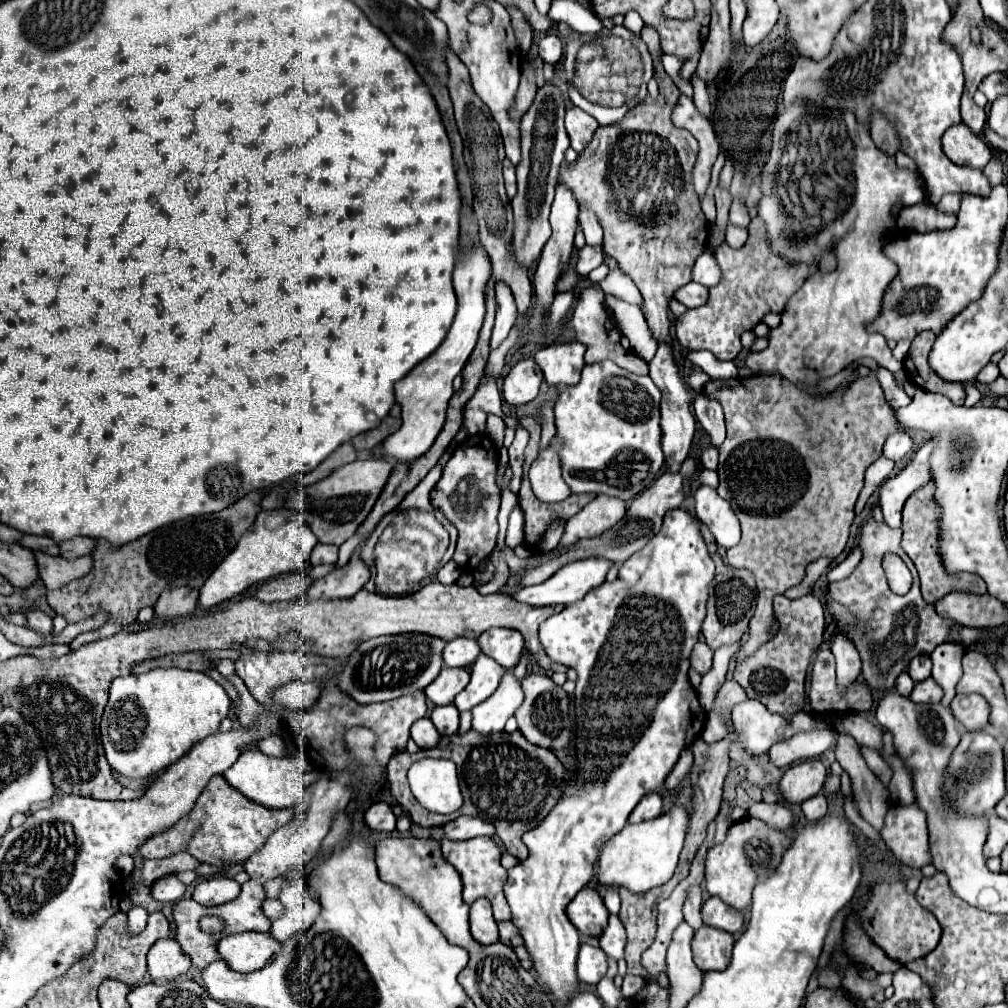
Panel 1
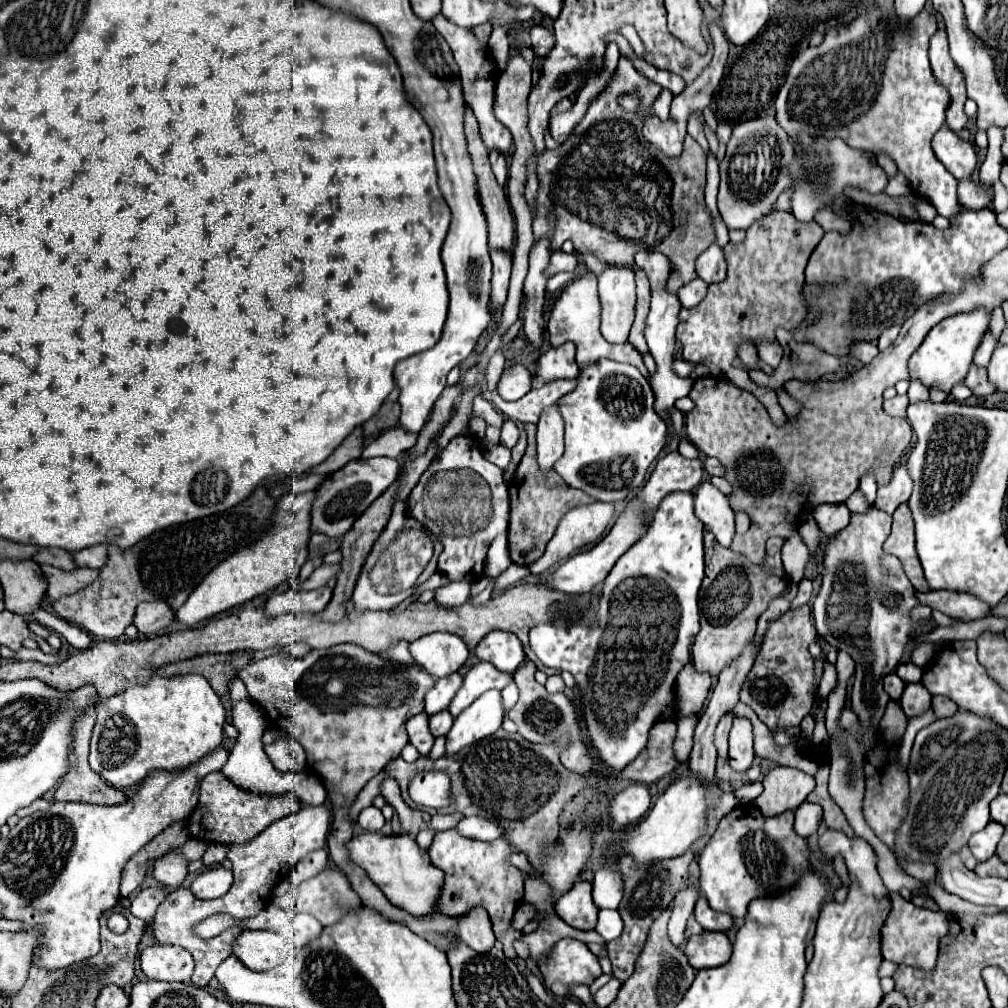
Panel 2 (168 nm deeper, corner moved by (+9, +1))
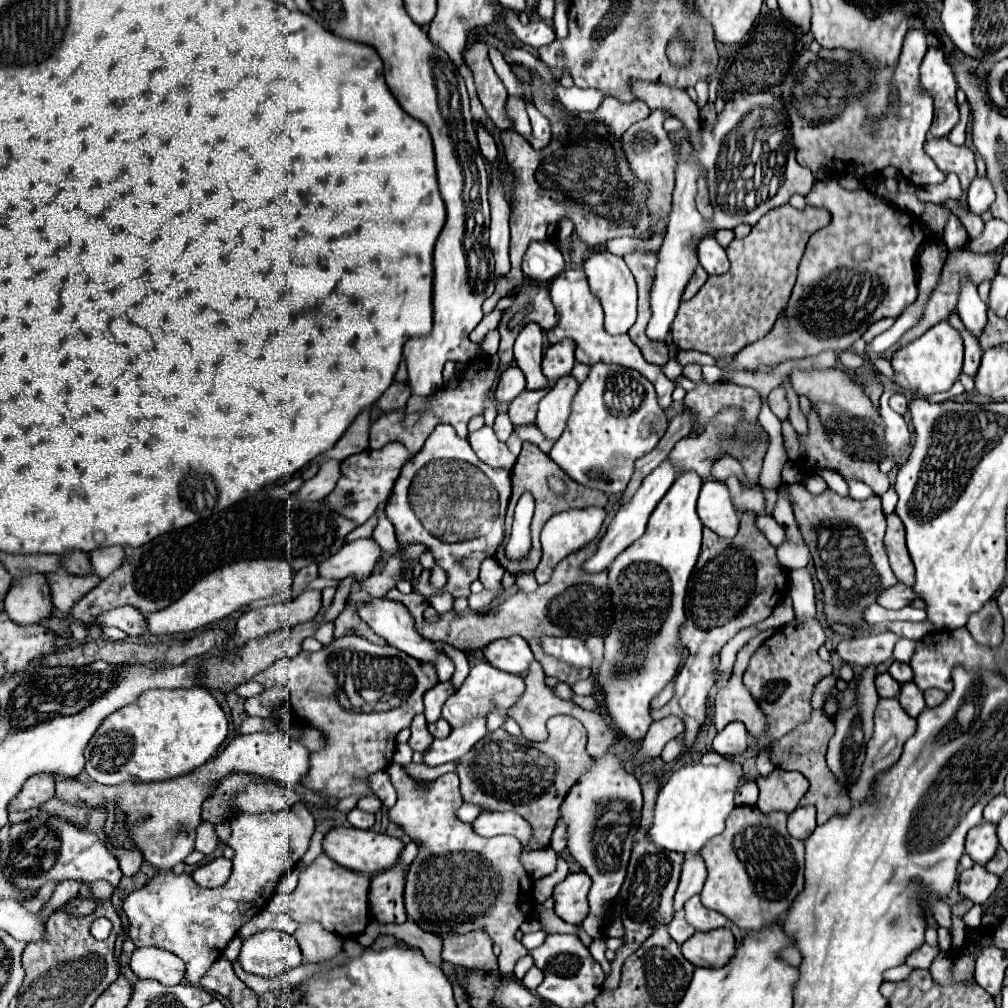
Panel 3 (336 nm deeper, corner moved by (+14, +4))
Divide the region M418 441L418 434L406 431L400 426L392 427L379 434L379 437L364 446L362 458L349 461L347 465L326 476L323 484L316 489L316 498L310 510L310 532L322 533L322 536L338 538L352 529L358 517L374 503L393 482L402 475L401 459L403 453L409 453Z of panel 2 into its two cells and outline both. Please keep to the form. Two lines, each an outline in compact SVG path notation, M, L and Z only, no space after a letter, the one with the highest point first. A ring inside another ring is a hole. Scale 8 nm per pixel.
M400 426L392 427L389 430L379 434L379 437L367 446L364 446L362 458L369 459L373 457L393 457L401 460L403 453L409 453L412 446L418 441L418 434L406 431Z
M393 457L359 458L326 476L323 484L316 489L316 498L310 510L310 532L322 533L322 536L338 538L352 529L358 517L374 503L393 482L402 475L401 460Z

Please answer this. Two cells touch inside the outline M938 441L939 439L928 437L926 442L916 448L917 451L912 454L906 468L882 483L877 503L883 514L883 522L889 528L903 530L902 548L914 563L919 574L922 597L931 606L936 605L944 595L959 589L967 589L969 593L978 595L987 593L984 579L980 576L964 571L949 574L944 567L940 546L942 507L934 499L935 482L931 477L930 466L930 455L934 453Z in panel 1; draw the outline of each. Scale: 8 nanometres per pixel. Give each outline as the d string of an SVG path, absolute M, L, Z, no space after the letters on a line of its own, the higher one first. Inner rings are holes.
M928 437L917 447L906 468L886 479L880 487L878 505L883 514L883 522L889 528L901 528L904 503L915 490L931 480L930 455L934 453L939 439Z
M931 478L924 486L907 498L903 507L901 530L903 536L901 545L904 552L910 557L914 567L919 574L921 583L921 594L923 599L931 606L938 603L938 599L944 598L944 595L950 592L967 589L969 593L984 595L987 593L987 587L980 576L961 571L956 574L949 574L944 567L941 556L941 517L942 507L934 499L935 482Z

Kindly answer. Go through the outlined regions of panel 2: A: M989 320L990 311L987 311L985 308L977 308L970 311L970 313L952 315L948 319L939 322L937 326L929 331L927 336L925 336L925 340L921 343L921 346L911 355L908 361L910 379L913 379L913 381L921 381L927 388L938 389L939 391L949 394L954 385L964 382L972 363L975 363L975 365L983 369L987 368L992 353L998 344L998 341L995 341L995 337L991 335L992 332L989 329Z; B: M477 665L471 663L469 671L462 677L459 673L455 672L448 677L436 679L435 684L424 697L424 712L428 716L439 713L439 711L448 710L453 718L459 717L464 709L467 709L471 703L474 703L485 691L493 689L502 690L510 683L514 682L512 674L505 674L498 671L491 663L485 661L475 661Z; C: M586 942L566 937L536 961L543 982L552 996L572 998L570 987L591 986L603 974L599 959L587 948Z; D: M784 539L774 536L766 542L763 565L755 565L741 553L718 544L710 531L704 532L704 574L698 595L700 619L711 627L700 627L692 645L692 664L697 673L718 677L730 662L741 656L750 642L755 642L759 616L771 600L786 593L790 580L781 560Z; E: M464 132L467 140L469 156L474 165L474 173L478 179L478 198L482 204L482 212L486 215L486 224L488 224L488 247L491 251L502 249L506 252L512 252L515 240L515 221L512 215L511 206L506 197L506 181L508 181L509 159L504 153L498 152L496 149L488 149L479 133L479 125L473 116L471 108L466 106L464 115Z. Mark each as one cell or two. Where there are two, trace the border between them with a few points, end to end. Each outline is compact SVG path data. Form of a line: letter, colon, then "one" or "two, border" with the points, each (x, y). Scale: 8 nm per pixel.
A: two, border (988, 327), (974, 350), (972, 362)
B: two, border (464, 677), (448, 704), (448, 709)
C: one
D: one
E: two, border (490, 150), (488, 158), (492, 173), (495, 180), (504, 187)

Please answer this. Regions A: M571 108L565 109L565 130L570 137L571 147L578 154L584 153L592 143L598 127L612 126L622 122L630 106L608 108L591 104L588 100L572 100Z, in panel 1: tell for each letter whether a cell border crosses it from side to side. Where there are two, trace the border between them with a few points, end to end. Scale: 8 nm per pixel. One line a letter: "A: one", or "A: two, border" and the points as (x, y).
A: two, border (574, 106), (580, 107), (589, 113), (599, 126)

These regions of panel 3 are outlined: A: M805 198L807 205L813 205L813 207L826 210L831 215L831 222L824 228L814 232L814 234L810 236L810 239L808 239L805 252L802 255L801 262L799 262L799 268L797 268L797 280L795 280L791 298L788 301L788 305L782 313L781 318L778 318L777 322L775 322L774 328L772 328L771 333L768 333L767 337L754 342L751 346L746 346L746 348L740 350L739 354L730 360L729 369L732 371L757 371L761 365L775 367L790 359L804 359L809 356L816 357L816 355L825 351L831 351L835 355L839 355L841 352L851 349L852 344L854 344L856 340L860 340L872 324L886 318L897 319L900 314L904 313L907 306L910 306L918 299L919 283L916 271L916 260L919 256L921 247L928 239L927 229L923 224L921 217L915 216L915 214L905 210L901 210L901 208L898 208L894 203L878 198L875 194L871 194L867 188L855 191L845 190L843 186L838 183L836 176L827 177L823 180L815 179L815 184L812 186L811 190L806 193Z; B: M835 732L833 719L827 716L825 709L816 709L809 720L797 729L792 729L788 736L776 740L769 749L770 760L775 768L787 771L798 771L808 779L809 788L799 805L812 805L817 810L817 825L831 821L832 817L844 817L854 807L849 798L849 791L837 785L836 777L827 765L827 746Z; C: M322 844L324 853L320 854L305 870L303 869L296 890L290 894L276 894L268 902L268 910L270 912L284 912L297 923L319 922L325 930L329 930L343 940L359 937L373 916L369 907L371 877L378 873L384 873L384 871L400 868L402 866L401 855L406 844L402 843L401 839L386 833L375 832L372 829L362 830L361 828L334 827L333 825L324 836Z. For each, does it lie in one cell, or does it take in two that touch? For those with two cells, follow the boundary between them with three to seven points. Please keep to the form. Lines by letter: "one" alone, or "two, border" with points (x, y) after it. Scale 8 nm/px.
A: one
B: one
C: two, border (324, 853), (344, 867), (357, 873), (365, 873), (371, 876)

